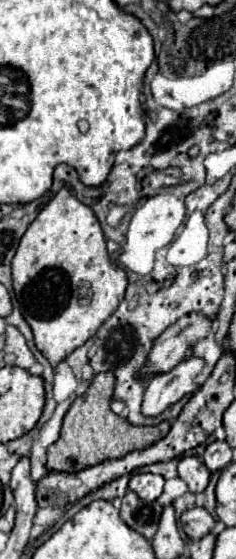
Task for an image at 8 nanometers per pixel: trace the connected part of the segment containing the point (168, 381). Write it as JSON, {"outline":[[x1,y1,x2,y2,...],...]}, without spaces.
{"outline":[[189,358,177,364,171,372,151,378,145,388,145,398,141,406,143,416,157,418,181,398,193,394,197,390,195,378,203,370,203,364,205,362,201,358]]}

